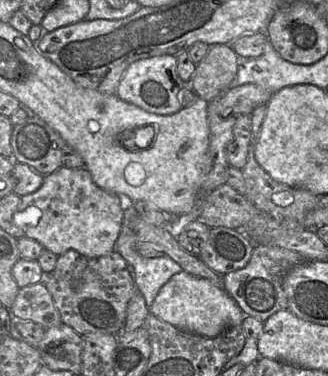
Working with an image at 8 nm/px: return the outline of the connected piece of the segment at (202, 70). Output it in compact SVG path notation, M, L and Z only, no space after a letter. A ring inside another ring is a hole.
M213 44L196 64L189 83L194 93L210 101L228 89L237 74L240 58L230 44Z

